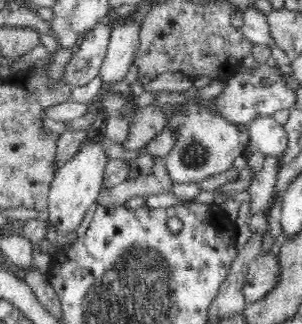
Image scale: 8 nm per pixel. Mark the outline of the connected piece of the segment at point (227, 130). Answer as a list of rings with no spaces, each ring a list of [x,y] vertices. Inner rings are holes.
[[[203,102],[196,103],[190,108],[178,110],[178,113],[171,114],[171,110],[166,110],[167,116],[169,116],[169,124],[166,126],[170,132],[177,134],[177,144],[172,148],[172,151],[168,156],[164,158],[166,162],[166,169],[168,175],[173,179],[173,183],[180,182],[201,182],[216,174],[224,174],[227,170],[234,167],[234,161],[239,156],[243,155],[249,146],[249,134],[247,126],[236,125],[232,121],[228,121],[219,114],[212,112],[212,109],[206,109]]]

